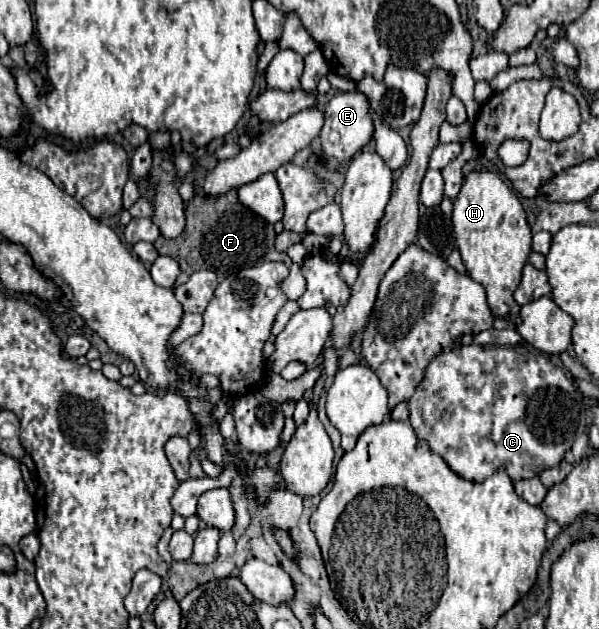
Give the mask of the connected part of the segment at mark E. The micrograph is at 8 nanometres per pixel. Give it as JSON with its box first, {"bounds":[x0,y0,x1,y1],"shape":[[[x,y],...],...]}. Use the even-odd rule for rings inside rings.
{"bounds":[320,92,372,162],"shape":[[[338,92],[328,106],[324,108],[326,112],[326,122],[320,132],[322,140],[322,150],[326,152],[328,158],[336,158],[338,162],[348,162],[354,154],[358,154],[370,140],[372,140],[372,118],[368,114],[368,100],[360,92]]]}

